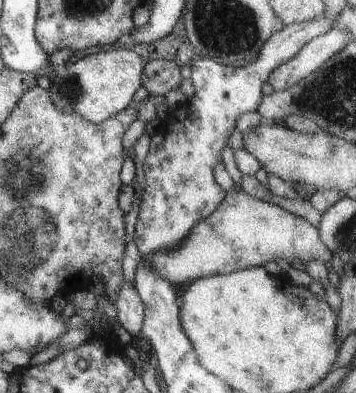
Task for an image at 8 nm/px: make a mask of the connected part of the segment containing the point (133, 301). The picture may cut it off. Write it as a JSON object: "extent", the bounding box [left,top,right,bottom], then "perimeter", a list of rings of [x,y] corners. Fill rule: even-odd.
{"extent":[114,280,145,337],"perimeter":[[[123,280],[120,293],[114,303],[117,309],[118,321],[132,335],[139,337],[145,318],[142,298],[128,281]]]}

